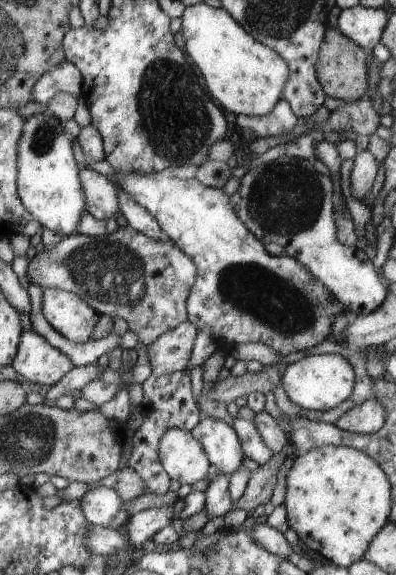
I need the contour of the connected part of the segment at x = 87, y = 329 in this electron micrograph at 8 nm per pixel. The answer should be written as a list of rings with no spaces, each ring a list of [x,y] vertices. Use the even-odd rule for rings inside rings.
[[[55,288],[43,290],[42,312],[45,319],[65,339],[79,345],[91,341],[91,335],[100,318],[75,292]]]

